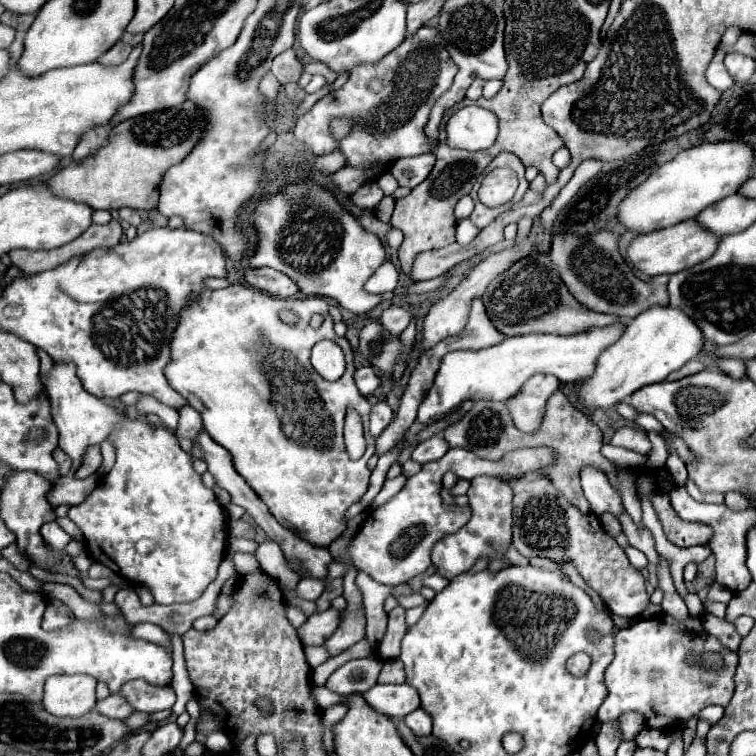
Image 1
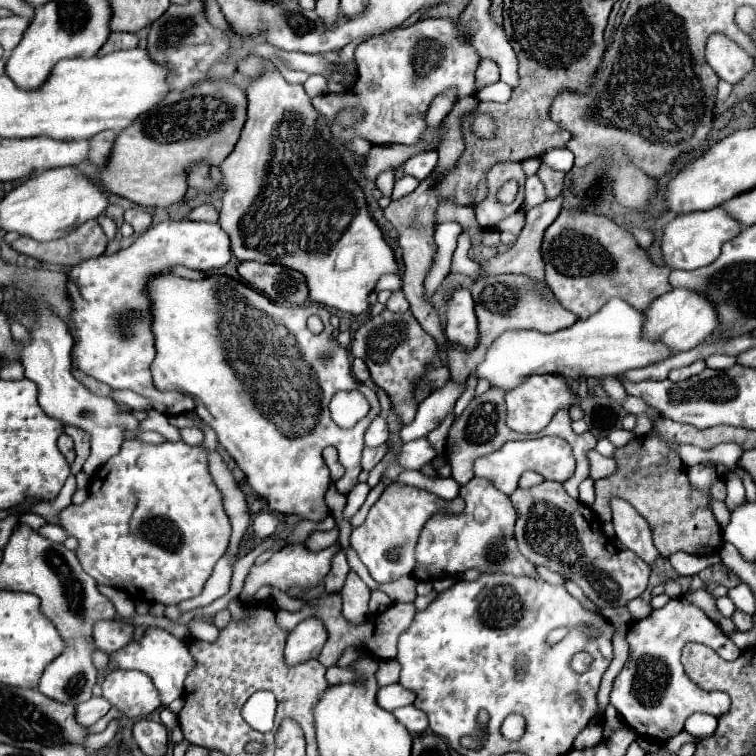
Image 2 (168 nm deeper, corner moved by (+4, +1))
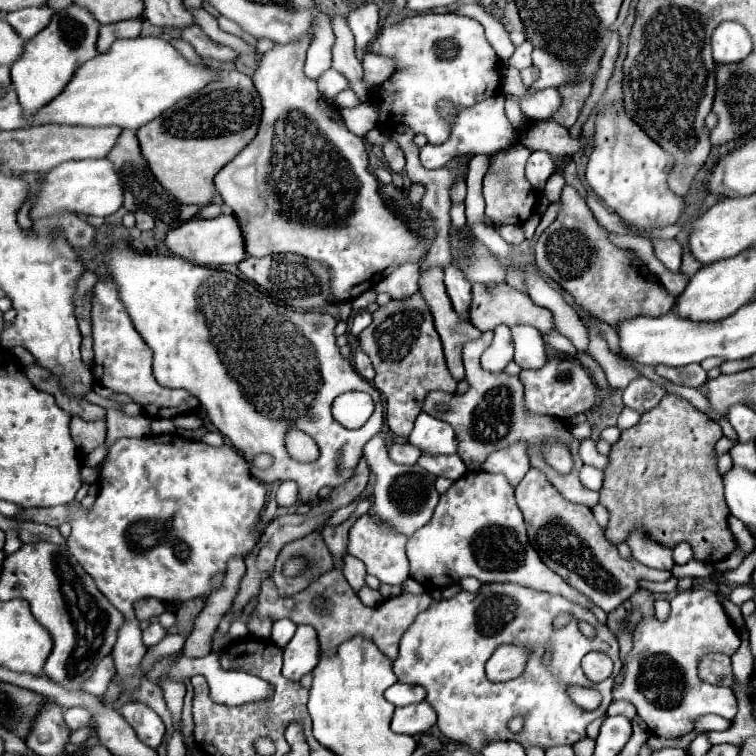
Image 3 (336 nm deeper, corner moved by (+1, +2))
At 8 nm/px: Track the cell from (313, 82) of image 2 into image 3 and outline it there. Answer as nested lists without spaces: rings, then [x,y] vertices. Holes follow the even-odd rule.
[[[319,14],[319,26],[315,26],[315,40],[307,50],[305,74],[317,80],[327,68],[331,68],[331,48],[333,48],[333,30],[327,16]]]

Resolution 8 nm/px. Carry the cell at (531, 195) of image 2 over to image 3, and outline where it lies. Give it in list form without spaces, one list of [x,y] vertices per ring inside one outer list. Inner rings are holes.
[[[531,152],[525,170],[527,170],[527,180],[531,182],[531,186],[537,192],[541,192],[545,188],[547,178],[555,172],[555,164],[549,152]]]

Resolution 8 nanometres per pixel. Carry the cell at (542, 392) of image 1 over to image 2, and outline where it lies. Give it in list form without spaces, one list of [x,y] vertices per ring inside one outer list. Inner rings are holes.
[[[532,375],[522,385],[518,385],[514,391],[508,391],[504,399],[506,399],[506,407],[508,407],[506,423],[508,423],[510,429],[514,429],[518,433],[542,431],[550,423],[552,415],[558,409],[570,407],[572,403],[578,401],[578,397],[570,391],[568,381],[560,375]]]

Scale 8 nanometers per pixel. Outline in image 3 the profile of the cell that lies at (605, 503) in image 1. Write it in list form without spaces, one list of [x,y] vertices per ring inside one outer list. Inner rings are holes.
[[[633,532],[627,538],[627,544],[633,552],[633,558],[649,568],[657,568],[657,570],[671,570],[675,566],[673,562],[673,550],[659,546],[653,540],[647,540],[645,534],[641,532]]]

